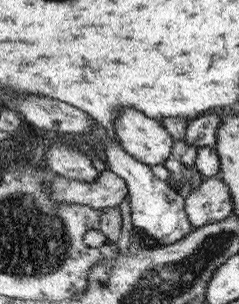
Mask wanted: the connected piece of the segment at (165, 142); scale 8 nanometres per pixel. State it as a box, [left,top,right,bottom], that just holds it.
[114,107,173,166]

